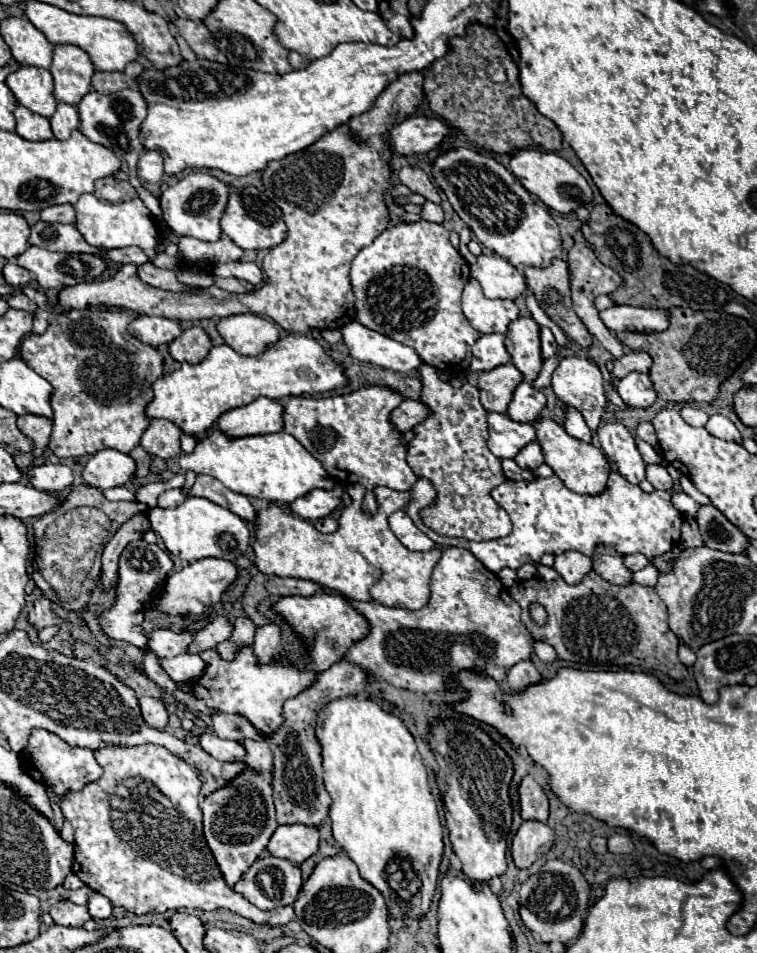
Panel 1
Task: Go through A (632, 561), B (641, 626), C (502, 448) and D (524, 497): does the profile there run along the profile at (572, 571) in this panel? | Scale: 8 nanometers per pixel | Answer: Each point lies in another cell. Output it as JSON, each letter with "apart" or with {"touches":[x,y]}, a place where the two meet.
{"A":"apart","B":{"touches":[571,583]},"C":"apart","D":{"touches":[576,551]}}

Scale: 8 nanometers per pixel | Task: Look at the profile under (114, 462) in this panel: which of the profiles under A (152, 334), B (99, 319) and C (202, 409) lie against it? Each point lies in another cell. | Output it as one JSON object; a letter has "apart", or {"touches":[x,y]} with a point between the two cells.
{"A":"apart","B":{"touches":[110,447]},"C":"apart"}

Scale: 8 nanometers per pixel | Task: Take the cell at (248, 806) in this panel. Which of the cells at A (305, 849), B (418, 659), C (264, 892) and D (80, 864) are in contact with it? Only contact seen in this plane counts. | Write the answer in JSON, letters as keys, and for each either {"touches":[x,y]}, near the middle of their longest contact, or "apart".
{"A":{"touches":[271,835]},"B":{"touches":[271,781]},"C":{"touches":[244,872]},"D":{"touches":[210,848]}}

